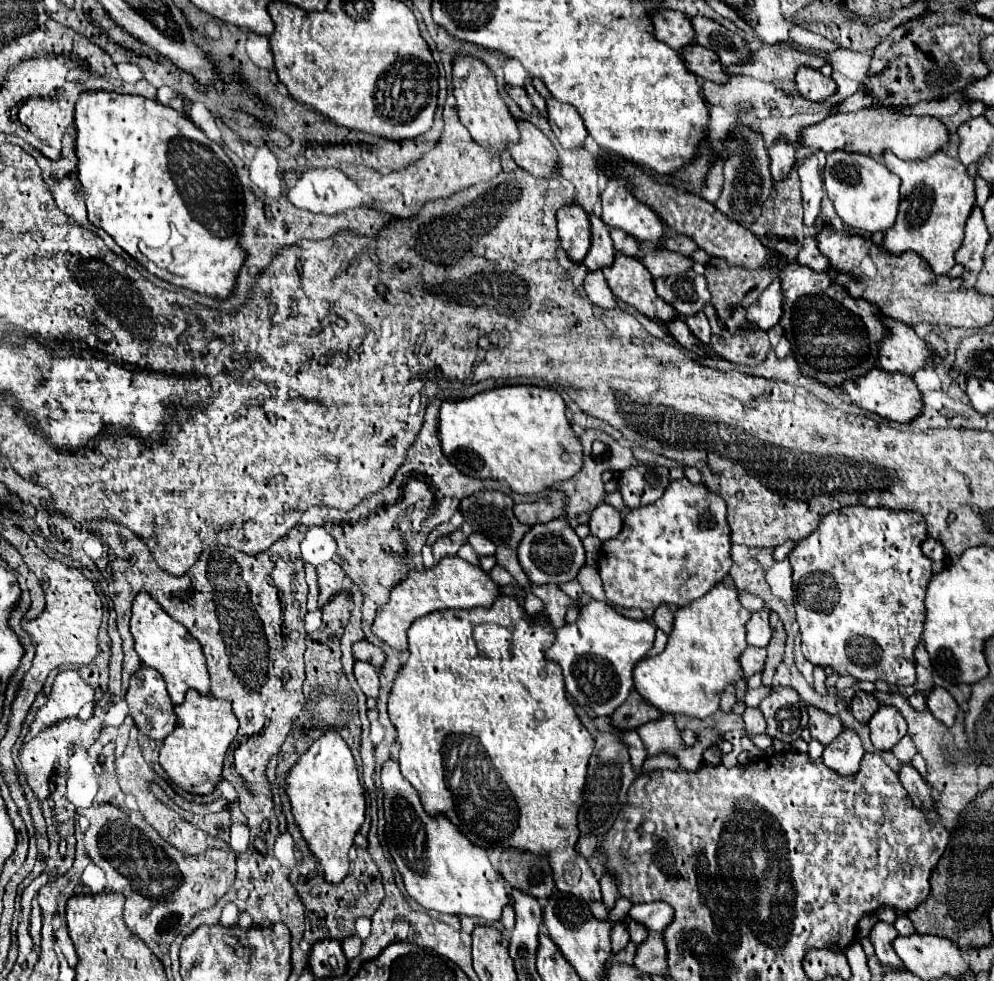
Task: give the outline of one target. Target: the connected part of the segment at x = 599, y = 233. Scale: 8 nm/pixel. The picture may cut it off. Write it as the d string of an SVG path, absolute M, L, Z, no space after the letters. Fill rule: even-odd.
M589 216L591 220L591 248L589 254L585 256L583 264L589 270L597 270L597 268L605 268L611 266L613 256L615 256L615 248L613 248L613 240L609 234L609 228L603 224L603 220L599 216Z

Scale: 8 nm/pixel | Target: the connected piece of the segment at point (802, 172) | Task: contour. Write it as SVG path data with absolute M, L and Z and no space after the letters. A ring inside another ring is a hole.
M815 154L805 158L805 162L799 166L799 178L801 178L803 210L805 210L803 222L807 226L813 226L819 216L819 210L821 210L819 206L823 198L823 180L821 180L821 170Z

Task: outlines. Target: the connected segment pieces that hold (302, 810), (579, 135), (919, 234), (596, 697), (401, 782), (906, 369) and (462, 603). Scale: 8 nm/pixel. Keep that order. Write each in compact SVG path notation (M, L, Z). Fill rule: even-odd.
M323 734L297 760L287 774L287 794L295 824L299 826L299 832L305 838L313 858L319 862L325 882L341 882L349 874L347 852L365 820L365 796L351 750L339 734Z
M547 98L547 122L557 136L559 144L563 148L577 148L583 146L587 138L587 128L583 126L583 120L577 116L575 108L571 104L559 104L555 98Z
M887 152L885 166L901 178L901 206L895 224L883 236L883 248L889 250L891 254L903 254L907 250L913 250L921 254L937 274L947 274L955 266L955 252L963 242L965 222L975 204L973 178L967 176L967 170L959 160L949 158L945 152L935 152L927 160L915 160L915 162L899 160L895 154Z
M591 600L583 606L577 622L565 624L555 632L555 642L547 650L547 658L563 668L565 686L575 706L589 708L595 716L611 716L631 694L631 670L651 650L653 640L655 626L651 622L625 618L609 604Z
M387 760L383 764L381 786L385 794L383 810L387 820L385 842L401 872L407 894L425 910L499 920L503 906L509 902L509 894L503 876L499 876L491 866L487 852L471 844L467 836L461 836L447 816L427 816L417 790L401 776L399 762Z
M887 316L879 320L885 326L885 338L879 340L879 366L887 372L901 374L913 374L923 368L931 356L931 348L915 336L913 328Z
M453 556L453 558L441 558L431 568L415 568L407 574L403 582L393 586L391 598L387 604L383 604L373 620L373 634L381 638L385 644L389 644L395 650L407 650L407 628L415 618L421 618L435 610L447 610L447 608L475 608L475 606L489 606L497 598L497 584L485 576L485 572L477 566L467 564L465 560Z

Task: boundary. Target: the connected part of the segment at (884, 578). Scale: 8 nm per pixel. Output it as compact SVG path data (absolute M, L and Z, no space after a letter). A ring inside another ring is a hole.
M857 504L825 516L817 532L795 544L789 554L793 566L793 606L801 632L801 650L809 662L815 666L831 666L837 674L851 674L859 682L883 680L895 686L915 684L913 650L923 632L923 598L933 564L919 548L925 538L927 528L923 516L917 512Z

